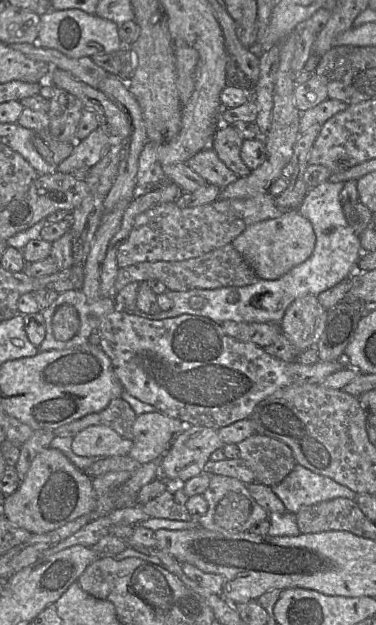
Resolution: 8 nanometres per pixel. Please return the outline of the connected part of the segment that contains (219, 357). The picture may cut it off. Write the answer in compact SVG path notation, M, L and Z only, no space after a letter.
M122 308L104 316L98 324L95 332L92 333L88 343L99 345L111 360L113 371L120 381L123 389L128 394L139 399L140 401L150 404L157 409L157 412L164 413L172 418L180 420L185 426L204 426L214 428L216 430L233 424L242 419L249 418L255 407L263 400L277 392L278 390L289 387L299 386L303 384L321 384L321 382L329 375L339 371L344 367L345 360L319 361L313 365L302 365L296 361L285 362L270 356L265 350L253 343L247 343L233 339L225 334L220 324L212 320L195 315L181 315L176 318L164 320L151 320L139 317Z

